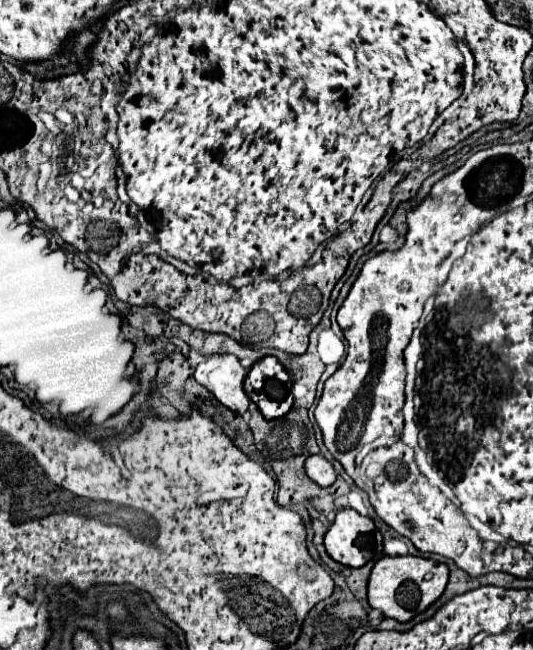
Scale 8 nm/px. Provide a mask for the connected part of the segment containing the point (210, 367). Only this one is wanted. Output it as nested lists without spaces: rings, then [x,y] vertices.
[[[232,354],[208,356],[206,362],[196,366],[194,378],[202,386],[206,386],[218,398],[218,402],[222,402],[232,412],[240,416],[248,412],[250,398],[244,392],[246,370],[242,368],[236,356]]]

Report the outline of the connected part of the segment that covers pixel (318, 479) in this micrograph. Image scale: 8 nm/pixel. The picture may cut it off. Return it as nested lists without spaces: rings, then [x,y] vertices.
[[[322,454],[308,456],[306,474],[322,488],[328,488],[328,486],[332,486],[336,482],[336,472],[334,472],[332,464]]]

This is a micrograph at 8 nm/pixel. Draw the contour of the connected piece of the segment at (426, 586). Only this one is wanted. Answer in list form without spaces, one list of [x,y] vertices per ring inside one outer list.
[[[384,556],[372,568],[368,582],[368,604],[370,608],[380,610],[386,618],[410,622],[414,616],[428,610],[442,596],[446,584],[448,584],[446,564],[420,556]]]

